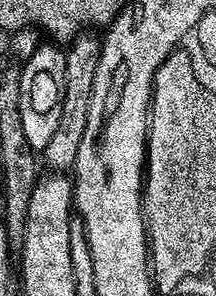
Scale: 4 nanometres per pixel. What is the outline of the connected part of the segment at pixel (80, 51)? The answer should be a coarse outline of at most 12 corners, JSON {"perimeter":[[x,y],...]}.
{"perimeter":[[83,32],[66,47],[57,132],[41,158],[67,172],[85,136],[99,47]]}

